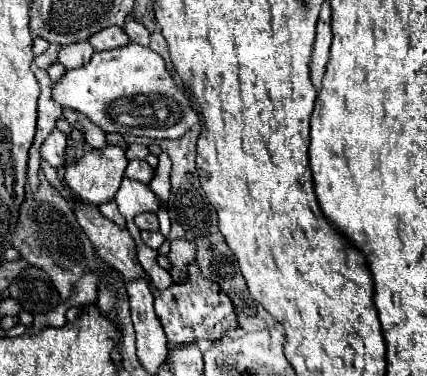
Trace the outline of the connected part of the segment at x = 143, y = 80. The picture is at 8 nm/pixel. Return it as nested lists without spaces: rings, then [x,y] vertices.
[[[137,43],[111,51],[97,51],[87,65],[69,69],[61,81],[55,83],[53,99],[61,107],[85,113],[105,133],[145,133],[149,139],[177,139],[199,123],[199,115],[185,95],[183,83],[177,85],[175,77],[167,71],[163,57],[151,47]]]

